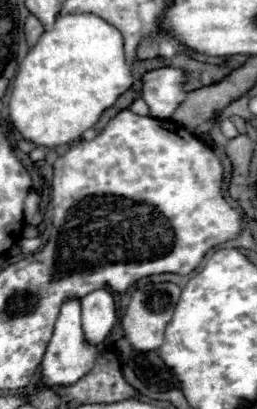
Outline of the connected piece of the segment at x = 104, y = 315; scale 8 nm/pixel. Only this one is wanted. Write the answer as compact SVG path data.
M100 288L82 300L82 328L90 344L102 344L116 322L116 302L108 288Z

